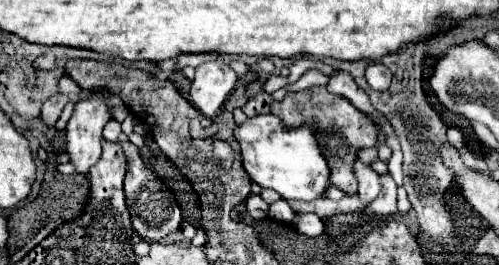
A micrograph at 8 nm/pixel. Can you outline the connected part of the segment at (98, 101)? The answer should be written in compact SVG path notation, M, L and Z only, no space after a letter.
M94 92L92 98L76 102L74 116L66 126L66 154L78 174L88 174L102 152L102 128L110 114L100 94L106 92Z

